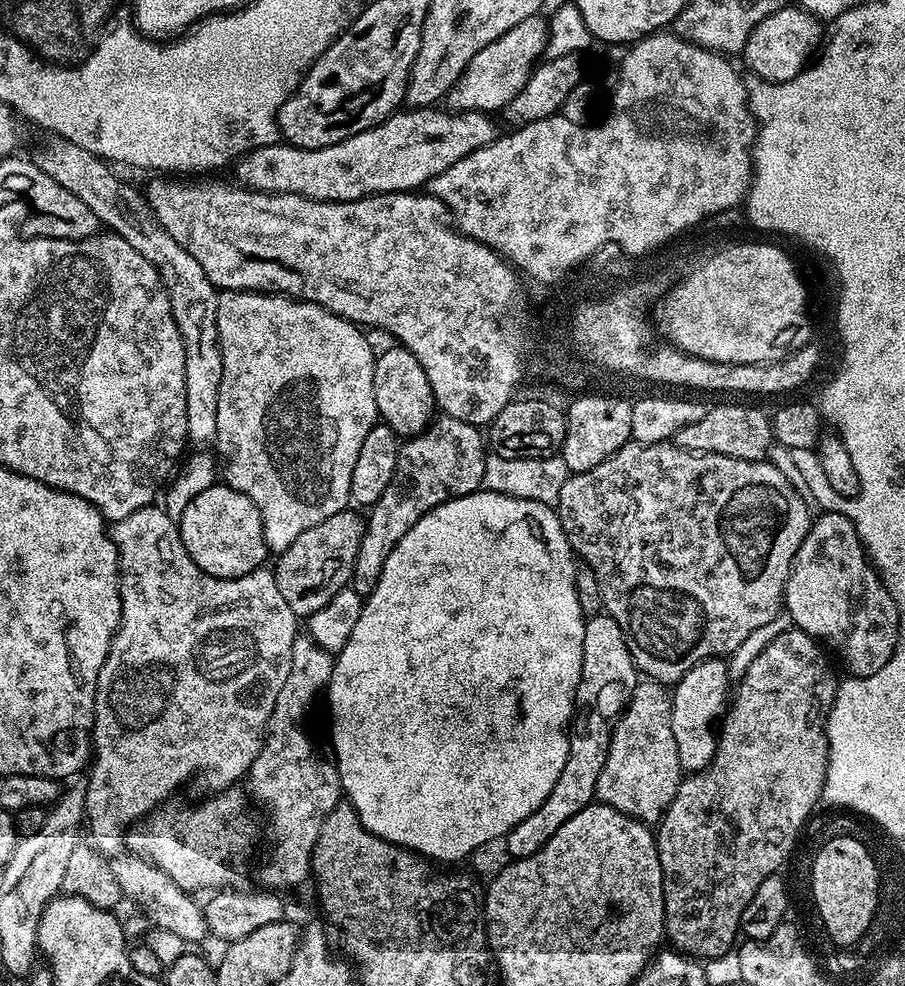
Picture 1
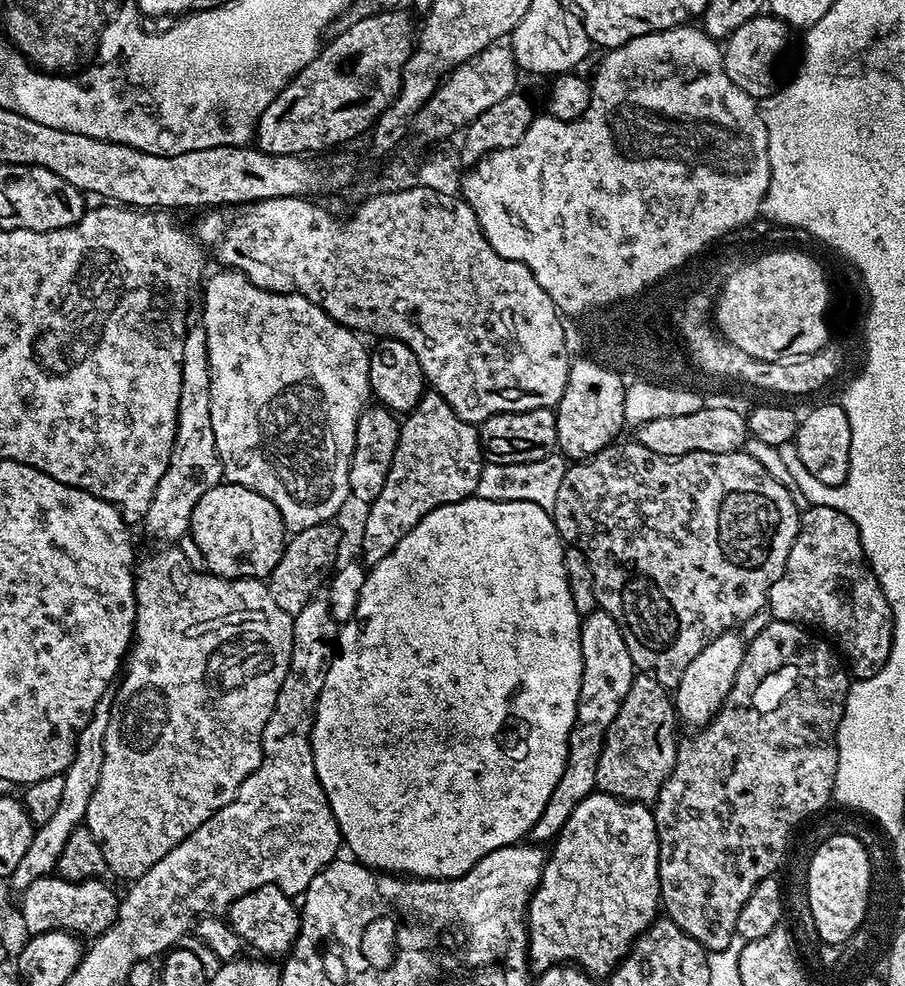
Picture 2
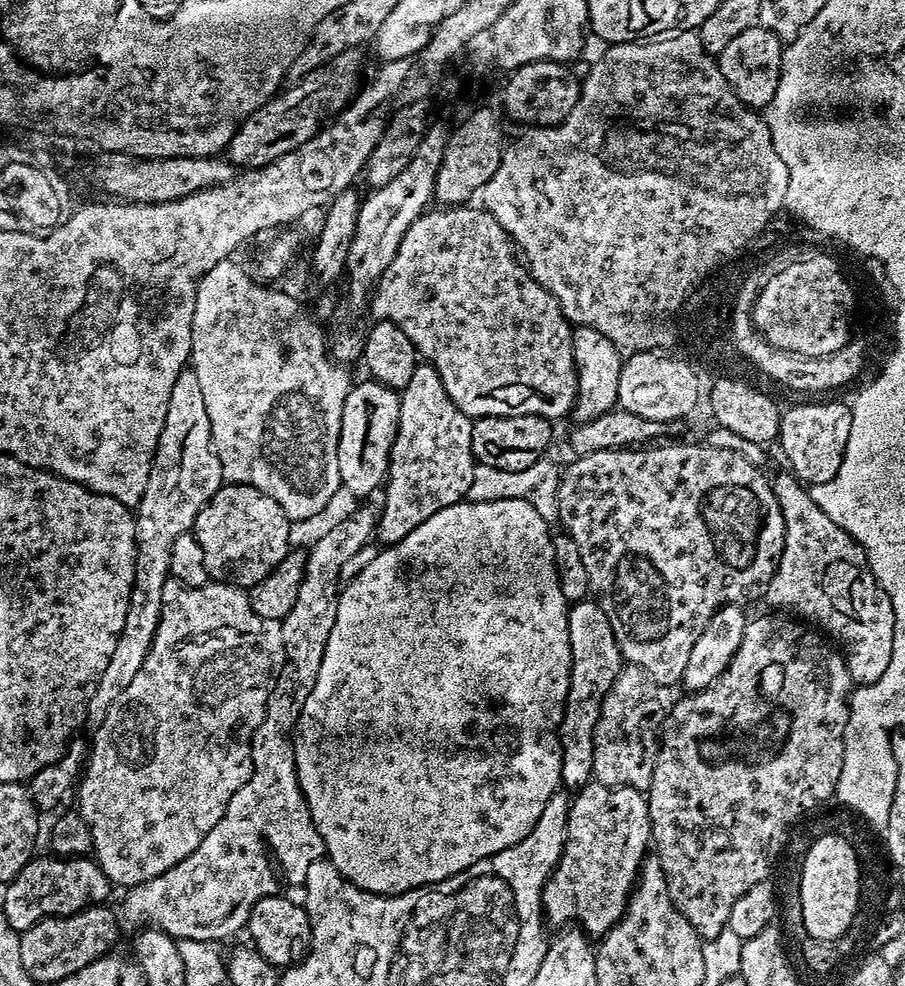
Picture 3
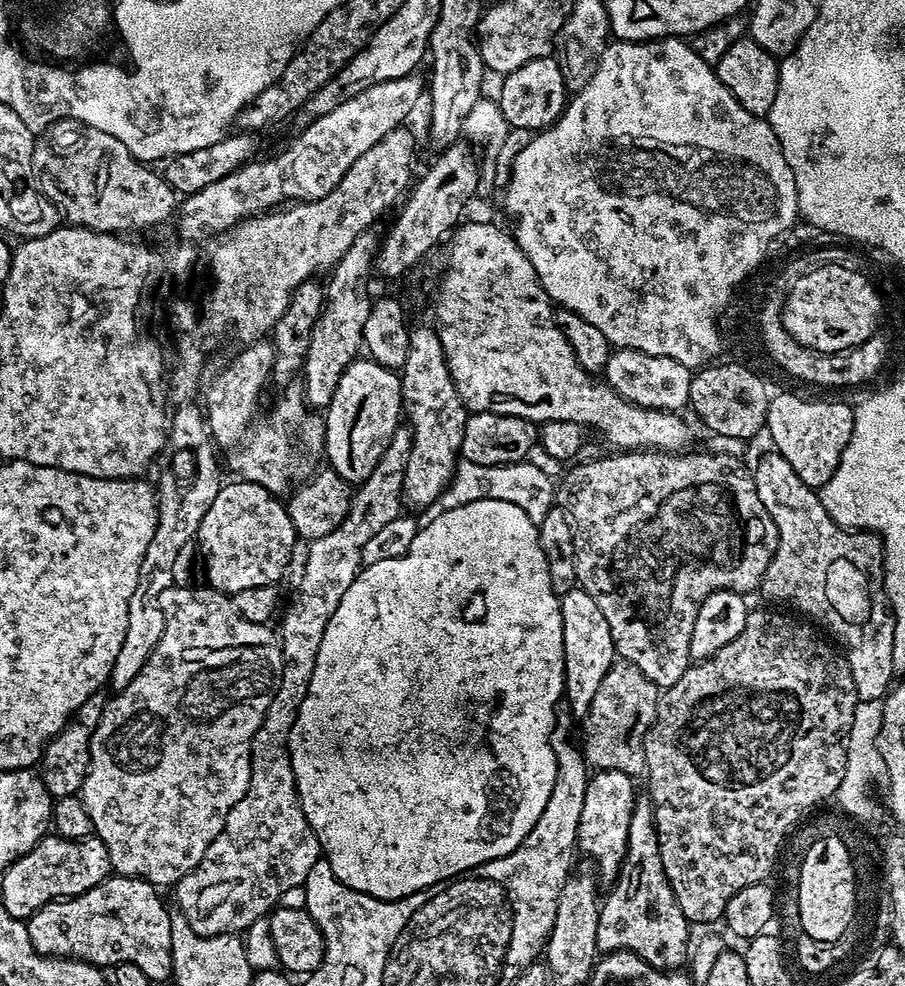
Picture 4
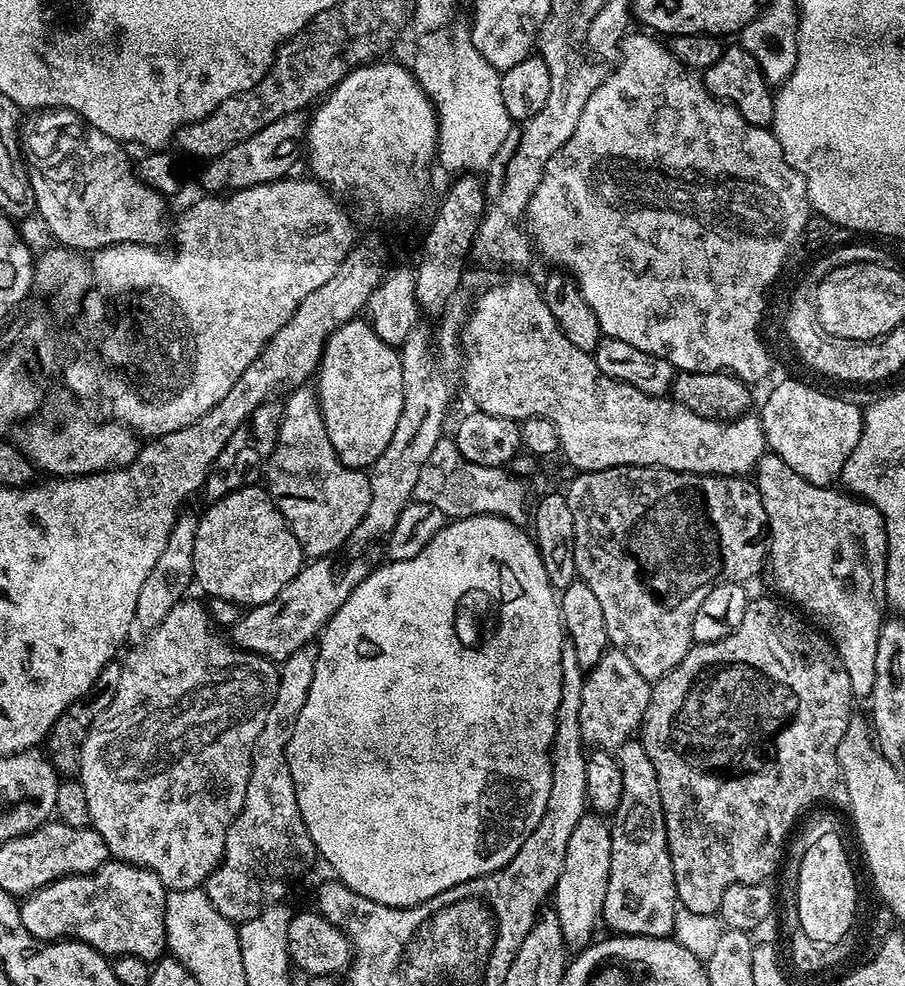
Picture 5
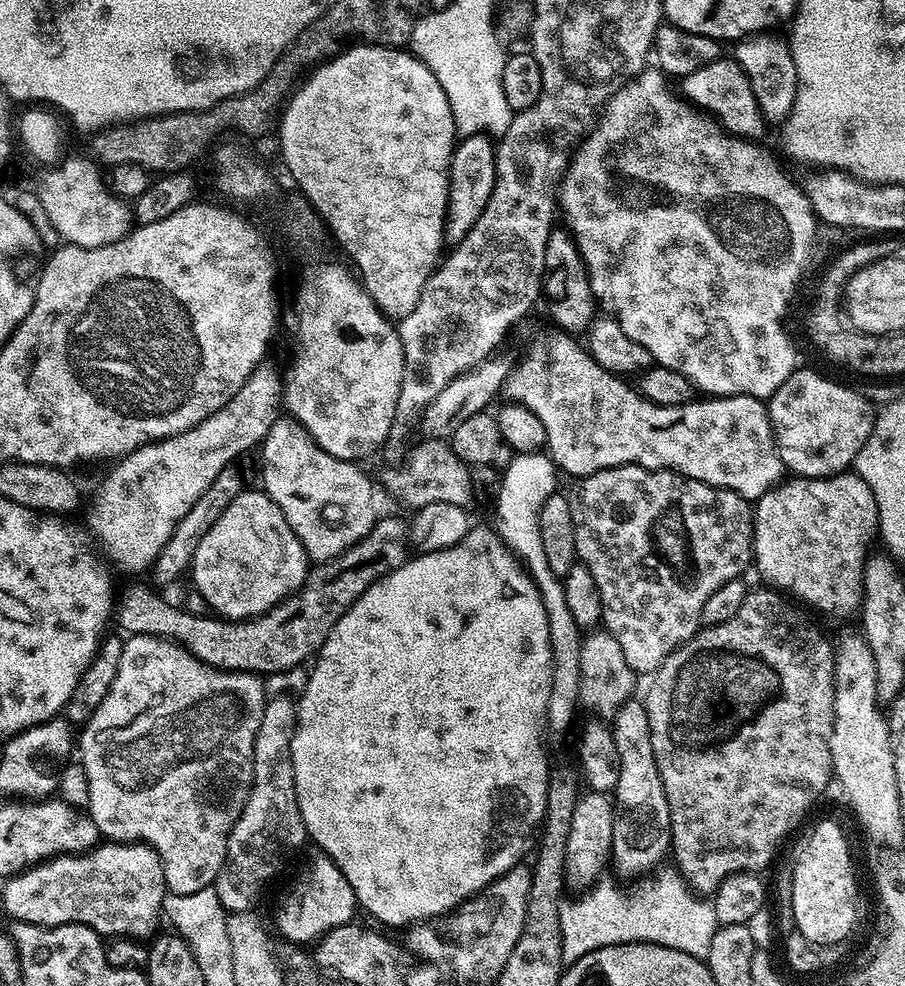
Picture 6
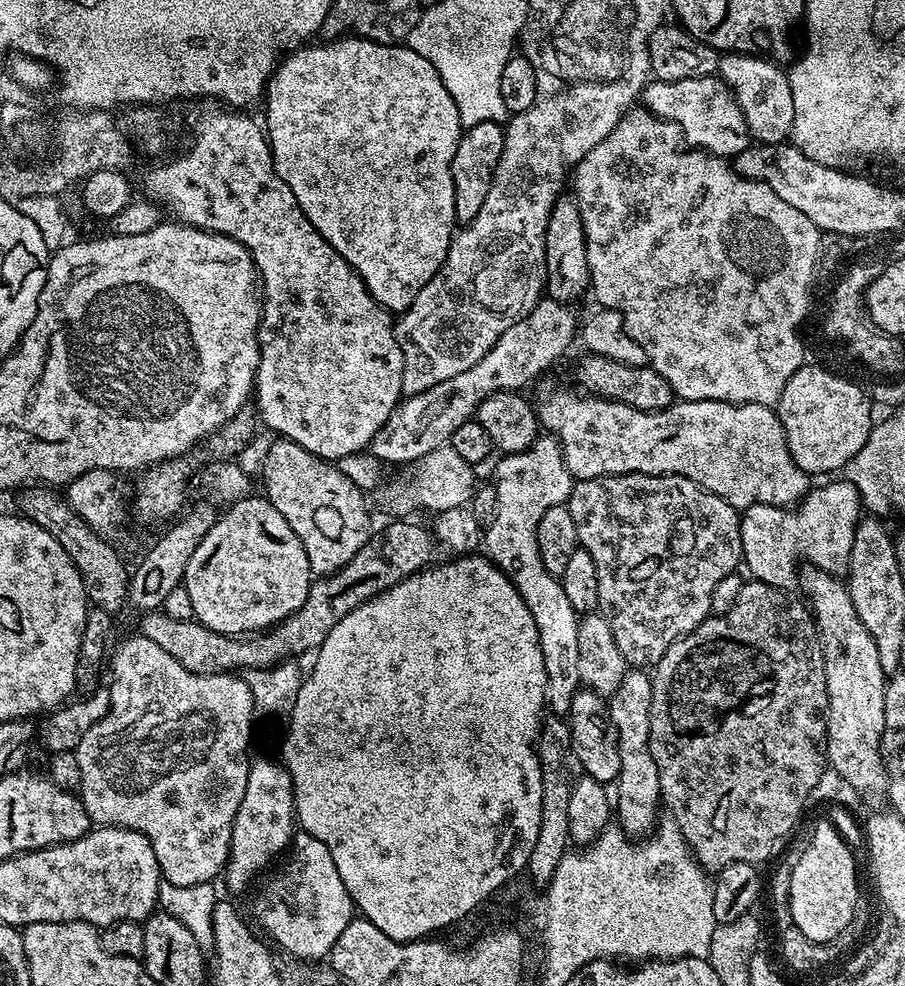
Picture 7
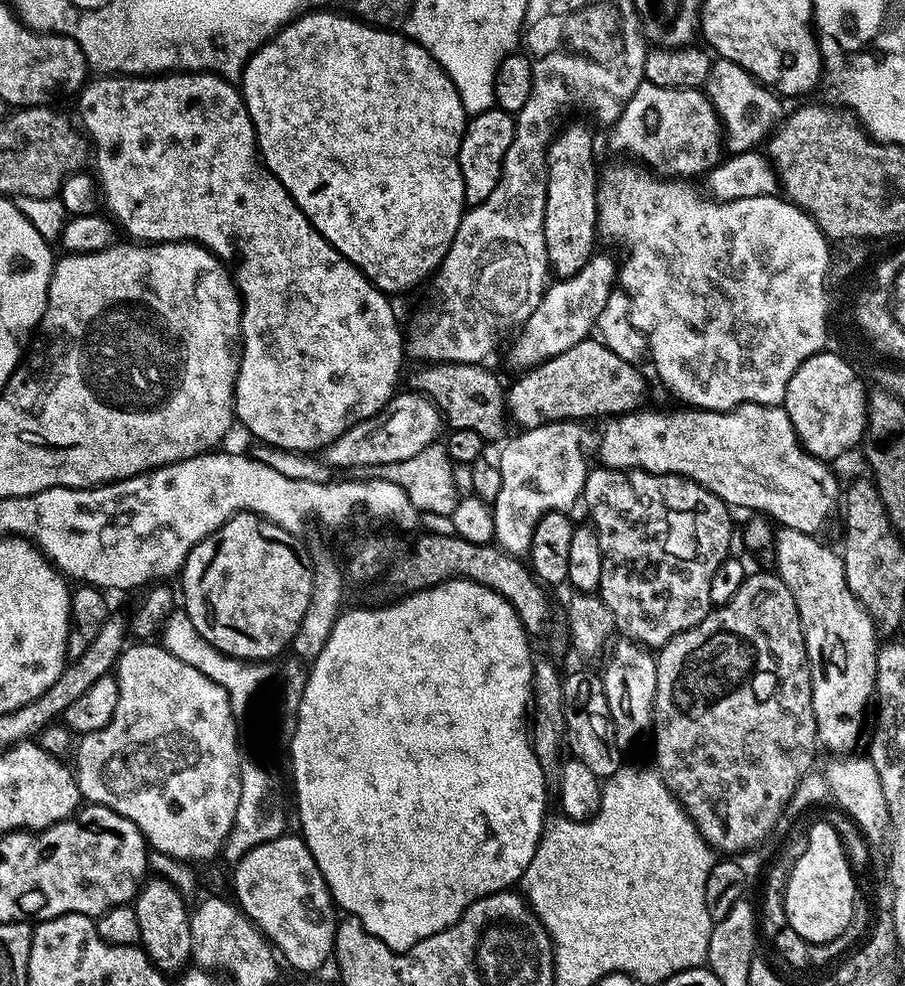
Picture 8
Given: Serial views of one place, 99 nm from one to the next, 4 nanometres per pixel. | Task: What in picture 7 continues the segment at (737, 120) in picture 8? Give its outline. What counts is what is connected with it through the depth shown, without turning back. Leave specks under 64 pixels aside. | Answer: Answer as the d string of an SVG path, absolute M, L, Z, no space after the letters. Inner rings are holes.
M747 52L721 55L718 75L736 96L746 118L748 133L760 144L783 144L794 126L794 94L790 90L788 72L771 58Z

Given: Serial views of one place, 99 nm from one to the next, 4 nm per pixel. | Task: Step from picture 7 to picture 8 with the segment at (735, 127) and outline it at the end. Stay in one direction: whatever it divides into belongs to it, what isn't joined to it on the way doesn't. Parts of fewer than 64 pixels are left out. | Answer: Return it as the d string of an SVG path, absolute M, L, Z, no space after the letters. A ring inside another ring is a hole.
M640 84L609 132L608 144L614 151L625 152L625 157L635 158L653 173L668 178L696 178L692 176L708 173L722 159L720 116L709 102L707 91L699 88Z

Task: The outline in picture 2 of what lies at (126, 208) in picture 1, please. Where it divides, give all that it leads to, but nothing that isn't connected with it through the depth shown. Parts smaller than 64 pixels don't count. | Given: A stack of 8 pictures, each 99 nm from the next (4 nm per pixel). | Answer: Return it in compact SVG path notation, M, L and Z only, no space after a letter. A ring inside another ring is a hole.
M189 323L182 350L182 394L178 398L178 422L174 444L166 474L158 478L154 498L150 498L150 510L142 521L156 542L180 542L192 526L194 506L198 498L215 484L221 483L224 471L216 453L214 426L210 426L210 362L206 350L206 334L203 323Z

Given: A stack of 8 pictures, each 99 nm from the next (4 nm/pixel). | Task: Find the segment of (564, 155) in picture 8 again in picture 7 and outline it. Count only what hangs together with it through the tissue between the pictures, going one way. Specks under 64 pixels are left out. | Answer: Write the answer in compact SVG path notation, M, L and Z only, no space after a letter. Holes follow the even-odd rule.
M562 194L550 210L548 225L544 231L544 275L546 277L546 296L560 304L575 305L575 300L590 288L592 275L588 265L586 250L586 230L582 226L582 214L578 210L575 195Z

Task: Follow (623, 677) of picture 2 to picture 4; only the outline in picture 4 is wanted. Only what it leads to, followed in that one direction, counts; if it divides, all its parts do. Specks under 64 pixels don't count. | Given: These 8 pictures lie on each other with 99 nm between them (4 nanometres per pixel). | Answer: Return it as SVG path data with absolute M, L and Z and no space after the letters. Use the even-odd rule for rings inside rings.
M571 588L566 595L561 596L560 609L566 707L573 717L582 718L588 713L590 702L594 702L598 682L602 682L602 678L606 678L613 664L617 663L616 647L610 634L610 622L606 622L606 614L602 614L598 602L594 602L594 598L590 598L584 588Z

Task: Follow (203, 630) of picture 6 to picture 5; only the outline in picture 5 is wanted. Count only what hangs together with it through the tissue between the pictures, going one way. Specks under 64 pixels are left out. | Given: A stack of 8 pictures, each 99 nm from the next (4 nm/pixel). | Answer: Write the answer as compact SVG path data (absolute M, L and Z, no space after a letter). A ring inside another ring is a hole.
M316 558L305 563L300 573L290 578L270 602L249 607L245 611L248 613L245 616L243 613L231 625L231 643L273 662L283 662L294 654L294 650L302 650L302 646L313 643L323 633L328 619L339 610L342 602L346 602L346 598L350 598L358 582L365 580L370 571L370 564L364 560L352 560L336 569L332 569L332 562L328 558Z

